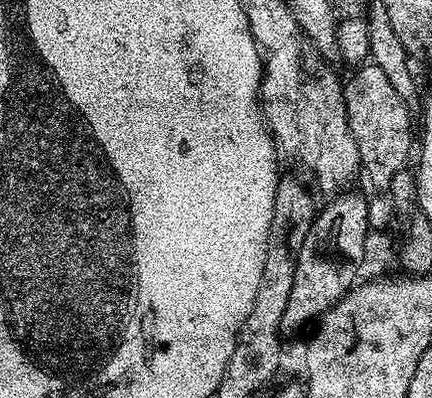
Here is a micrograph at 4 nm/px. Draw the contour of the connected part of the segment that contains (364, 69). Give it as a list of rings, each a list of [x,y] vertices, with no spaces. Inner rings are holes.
[[[368,62],[353,72],[352,78],[347,79],[343,87],[346,117],[349,119],[353,141],[356,142],[359,165],[363,173],[367,174],[365,195],[373,198],[389,191],[392,178],[405,169],[409,154],[411,157],[412,112],[393,89],[392,82],[385,77],[384,70],[374,63]]]

